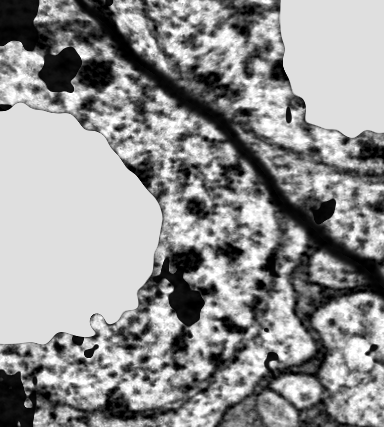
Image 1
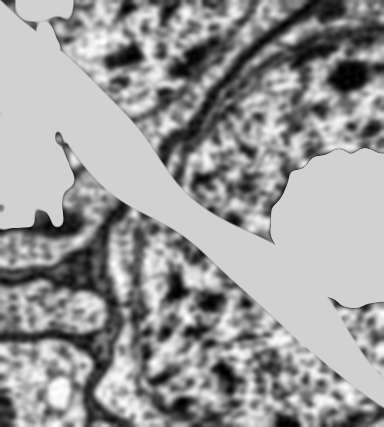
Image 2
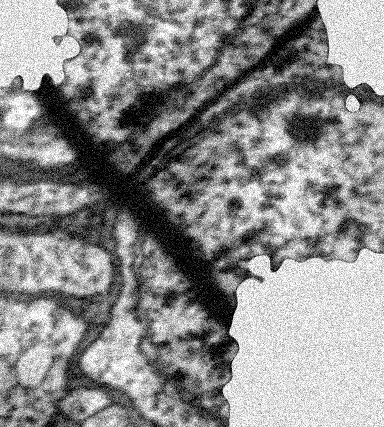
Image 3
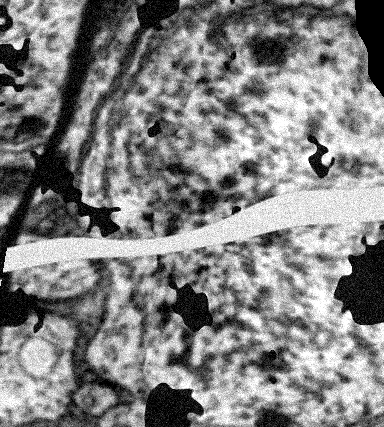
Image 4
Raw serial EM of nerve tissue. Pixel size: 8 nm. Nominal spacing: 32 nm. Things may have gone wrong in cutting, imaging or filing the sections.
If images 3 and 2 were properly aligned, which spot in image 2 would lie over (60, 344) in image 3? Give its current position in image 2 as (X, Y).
(75, 378)

